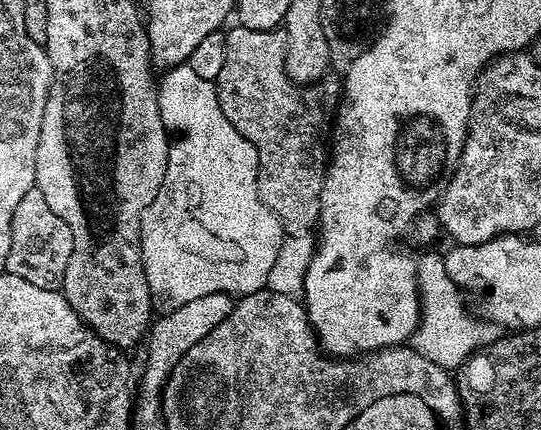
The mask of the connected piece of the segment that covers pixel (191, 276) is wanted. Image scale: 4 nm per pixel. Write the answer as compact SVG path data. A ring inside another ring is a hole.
M186 65L172 67L164 75L157 86L161 121L171 138L169 161L165 181L141 217L141 253L152 308L166 313L208 293L242 297L264 288L300 296L316 238L310 232L292 232L283 241L283 224L275 227L277 216L271 219L273 215L255 203L259 154L225 117L218 86L197 77ZM203 163L243 163L243 207L239 207L239 199L231 207L231 191L219 187L219 175L195 175L195 171L203 171ZM251 211L259 211L263 223L247 223Z

